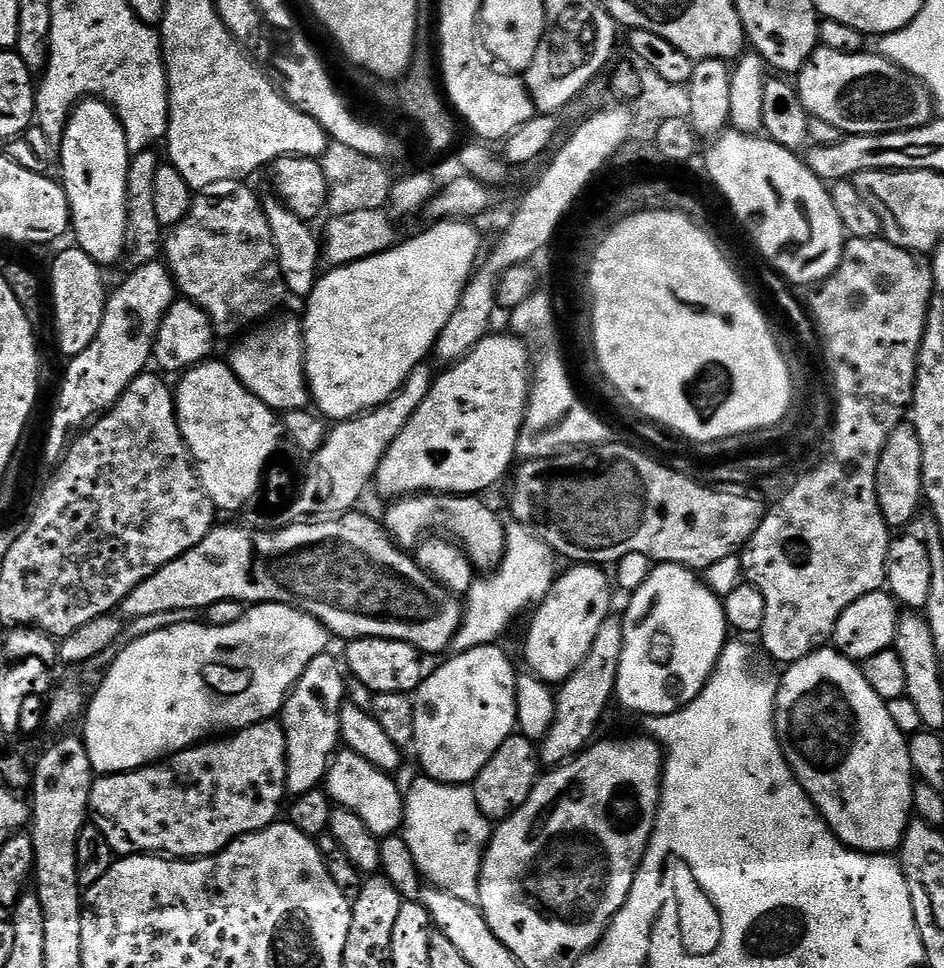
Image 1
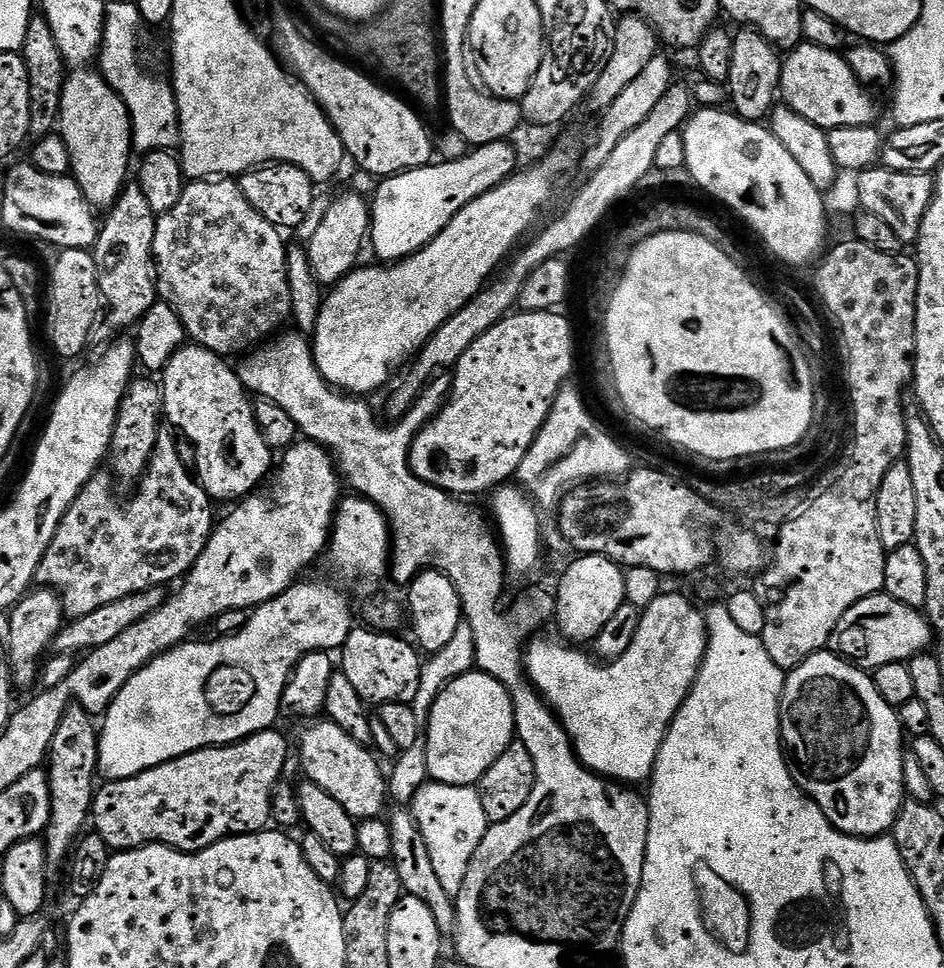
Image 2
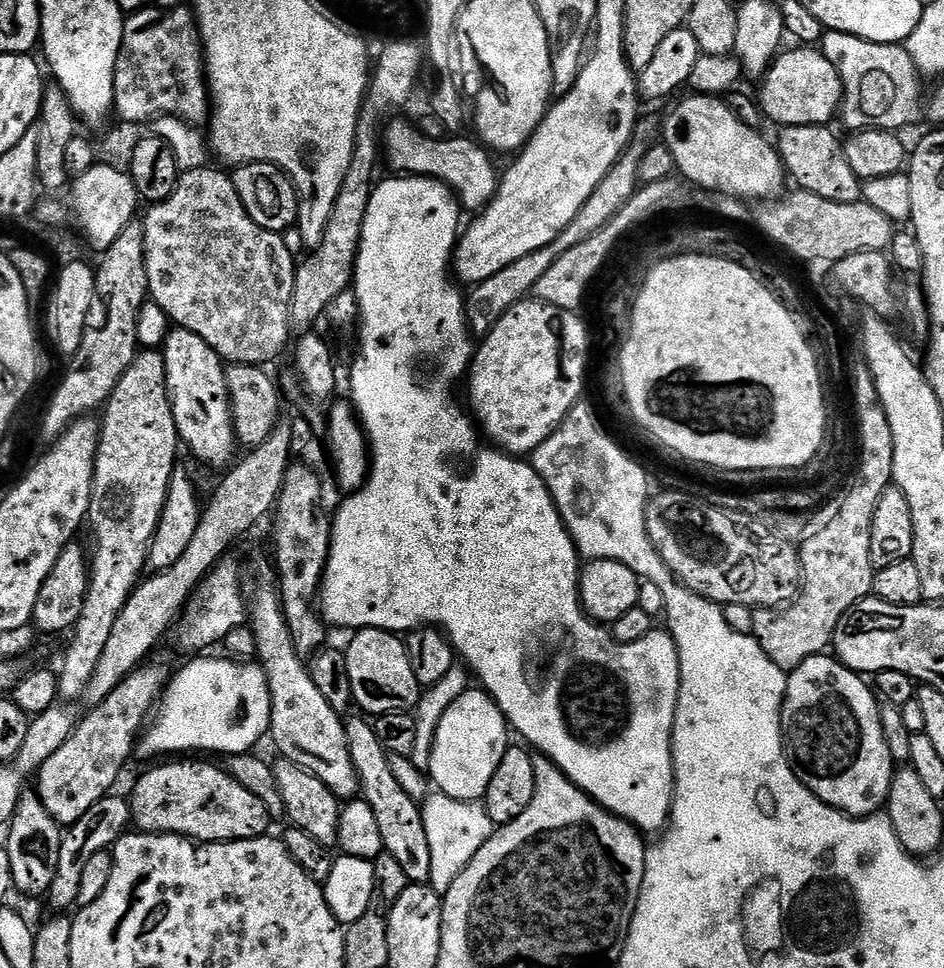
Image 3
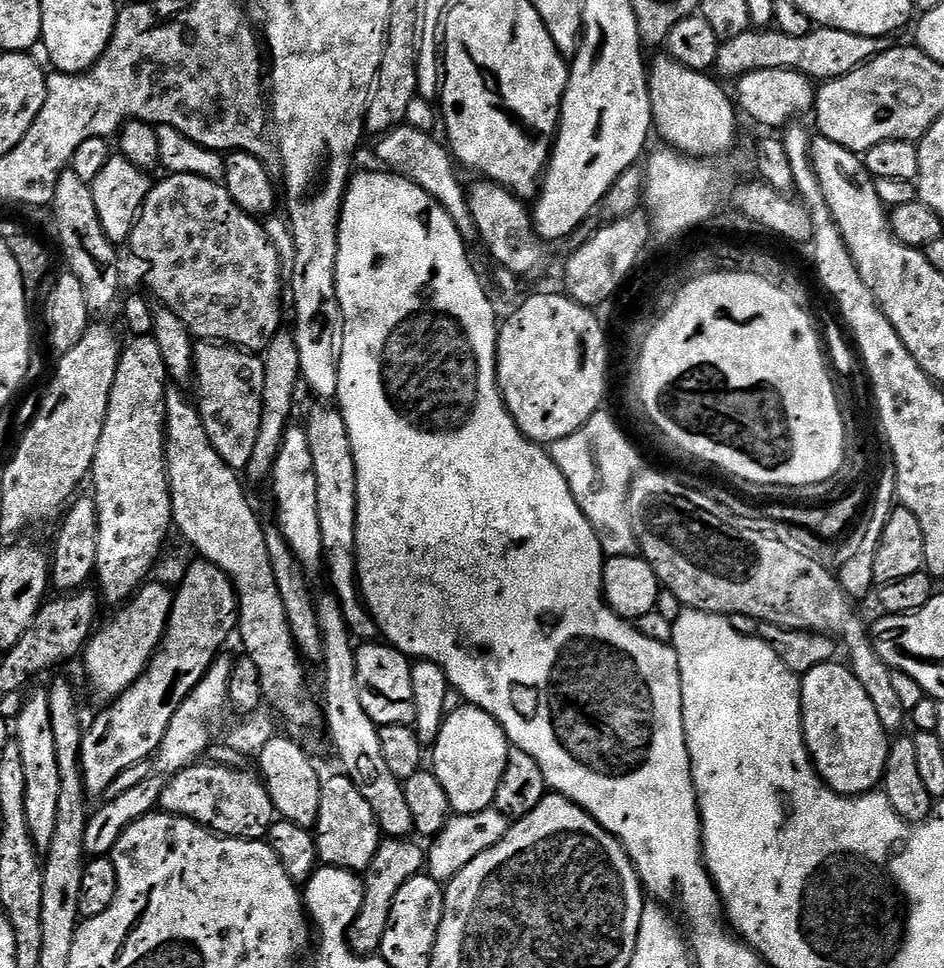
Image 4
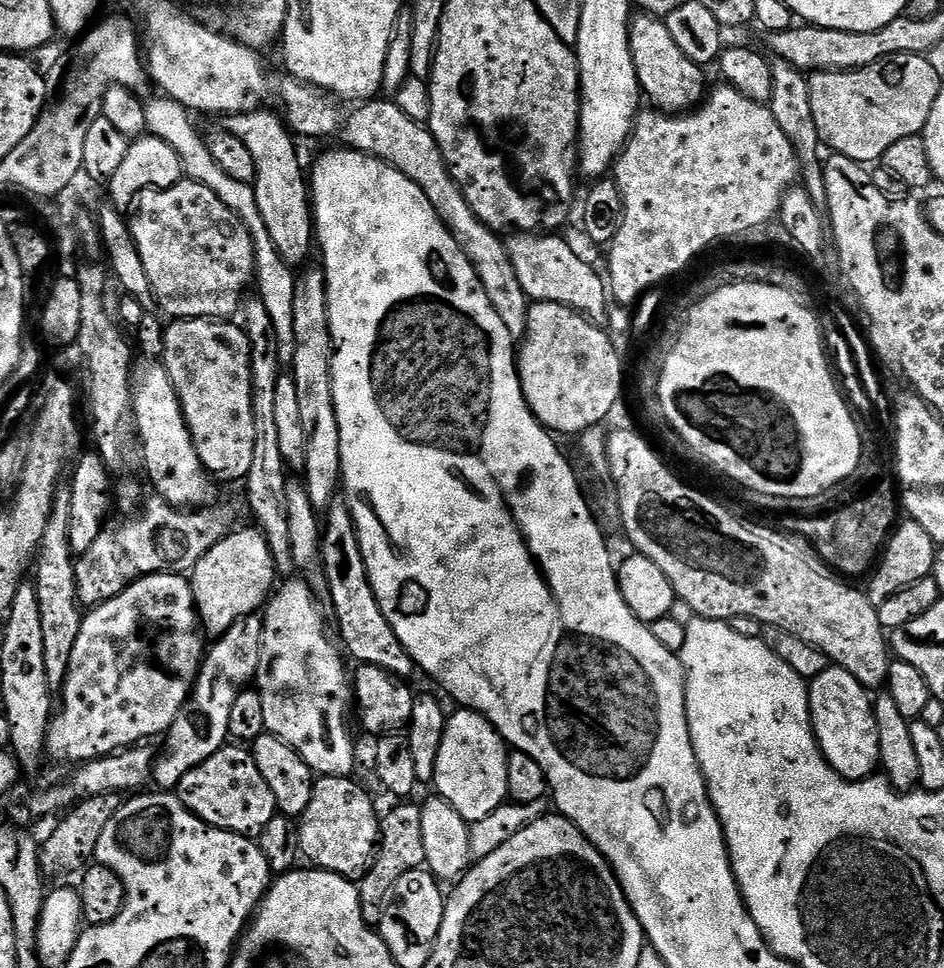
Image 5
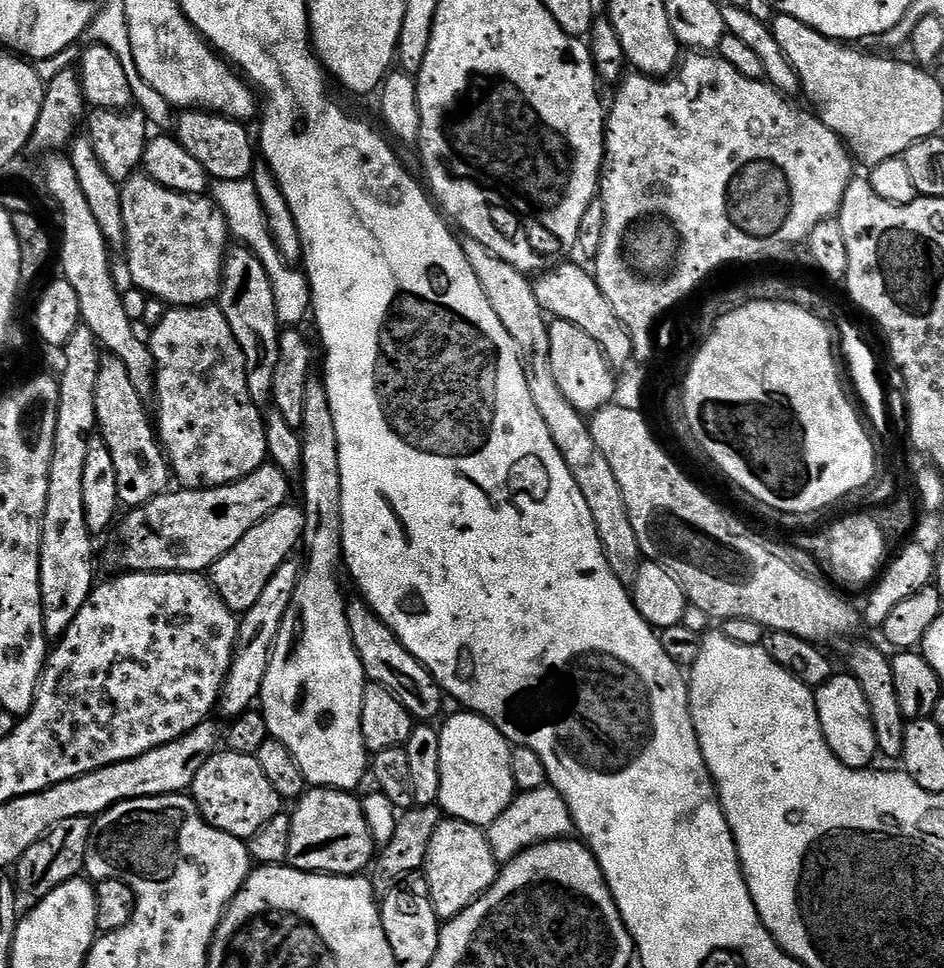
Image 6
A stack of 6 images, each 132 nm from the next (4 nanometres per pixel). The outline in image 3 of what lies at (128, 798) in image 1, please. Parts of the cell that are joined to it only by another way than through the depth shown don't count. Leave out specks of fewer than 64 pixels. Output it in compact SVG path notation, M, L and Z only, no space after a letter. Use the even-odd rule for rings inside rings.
M180 758L177 764L164 764L161 768L152 768L136 785L132 788L132 796L130 795L130 807L132 809L132 824L141 832L149 834L167 834L170 836L182 836L193 842L227 842L230 840L253 840L259 836L265 835L269 831L270 821L268 819L268 811L266 806L262 806L262 802L258 802L258 798L254 798L254 794L250 794L250 790L246 790L246 786L242 786L234 777L231 776L223 767L220 768L216 764L203 764L200 758Z

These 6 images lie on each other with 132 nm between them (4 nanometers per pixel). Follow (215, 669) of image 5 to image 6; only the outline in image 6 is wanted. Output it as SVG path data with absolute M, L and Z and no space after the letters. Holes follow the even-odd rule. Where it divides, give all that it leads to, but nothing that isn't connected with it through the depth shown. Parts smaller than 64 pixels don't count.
M289 558L274 570L274 578L266 582L262 594L258 594L258 602L250 606L250 610L239 617L236 629L236 652L232 655L230 670L224 679L224 691L218 701L218 712L227 718L235 718L249 711L259 701L262 682L266 678L268 657L276 644L276 635L280 629L280 620L288 609L290 598L296 584L300 581L301 561Z

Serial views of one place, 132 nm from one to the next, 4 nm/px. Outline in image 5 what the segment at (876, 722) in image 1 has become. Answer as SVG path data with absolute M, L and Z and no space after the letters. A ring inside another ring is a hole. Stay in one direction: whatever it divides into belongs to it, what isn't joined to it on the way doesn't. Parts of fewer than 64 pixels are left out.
M829 666L822 674L818 674L818 678L814 678L808 684L808 701L812 715L812 729L816 735L816 741L820 744L822 754L828 759L828 765L844 780L869 779L875 773L872 771L880 768L878 726L872 709L874 700L869 689L862 687L858 678L854 678L854 674L835 666Z

